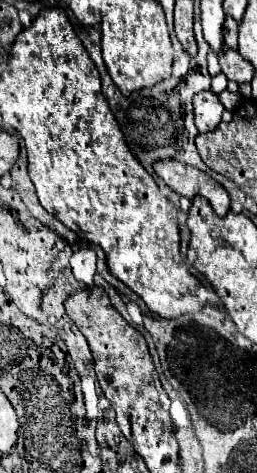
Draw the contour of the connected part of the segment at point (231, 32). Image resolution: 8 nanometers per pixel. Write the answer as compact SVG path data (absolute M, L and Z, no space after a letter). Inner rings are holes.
M227 17L225 21L225 45L237 49L237 21L233 17Z

